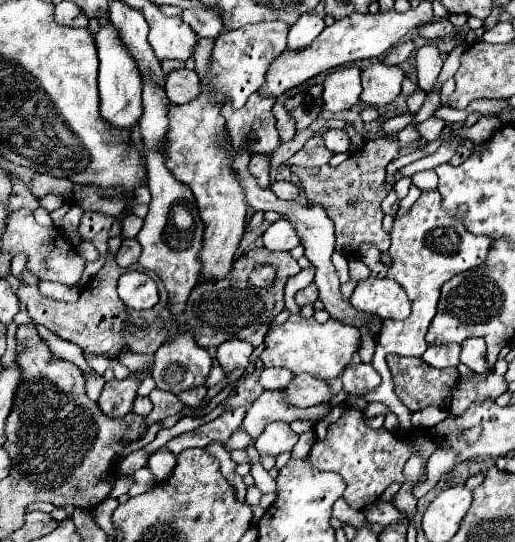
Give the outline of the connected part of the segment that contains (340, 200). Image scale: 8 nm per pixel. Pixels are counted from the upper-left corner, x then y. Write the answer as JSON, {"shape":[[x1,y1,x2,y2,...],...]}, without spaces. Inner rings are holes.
{"shape":[[377,137,373,141,367,141,367,147,363,147,363,155,359,155,359,159,349,157,339,167,331,165,313,169,291,167,291,171,299,175,309,203,321,203,331,221,335,223,337,251,343,251,345,255,357,255,361,243,373,243,379,247,379,251,389,249,391,237,381,227,383,221,381,201,389,191,389,187,385,185,387,175,385,169,397,157,399,157,397,141,393,137]]}

